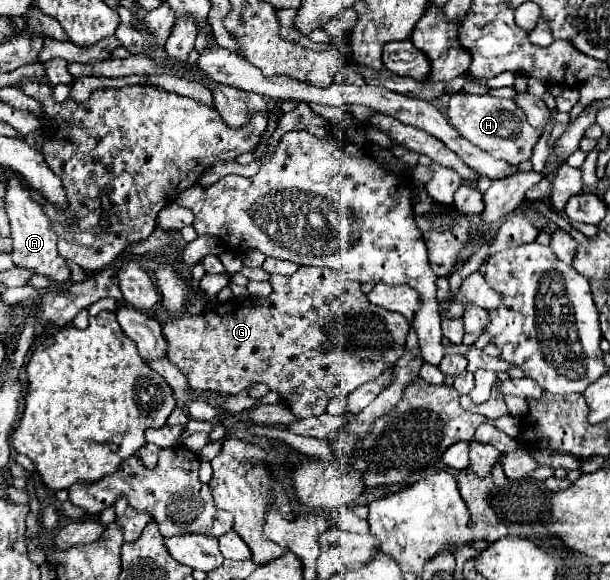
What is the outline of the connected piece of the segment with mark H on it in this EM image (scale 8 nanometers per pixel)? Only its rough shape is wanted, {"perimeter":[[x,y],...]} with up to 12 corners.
{"perimeter":[[453,94],[449,122],[493,158],[531,158],[541,130],[515,100]]}

